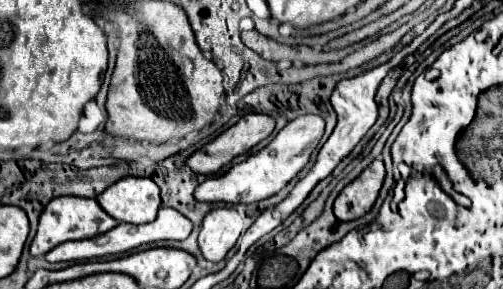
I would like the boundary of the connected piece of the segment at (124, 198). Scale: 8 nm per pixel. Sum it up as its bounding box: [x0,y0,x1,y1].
[97,176,161,224]

